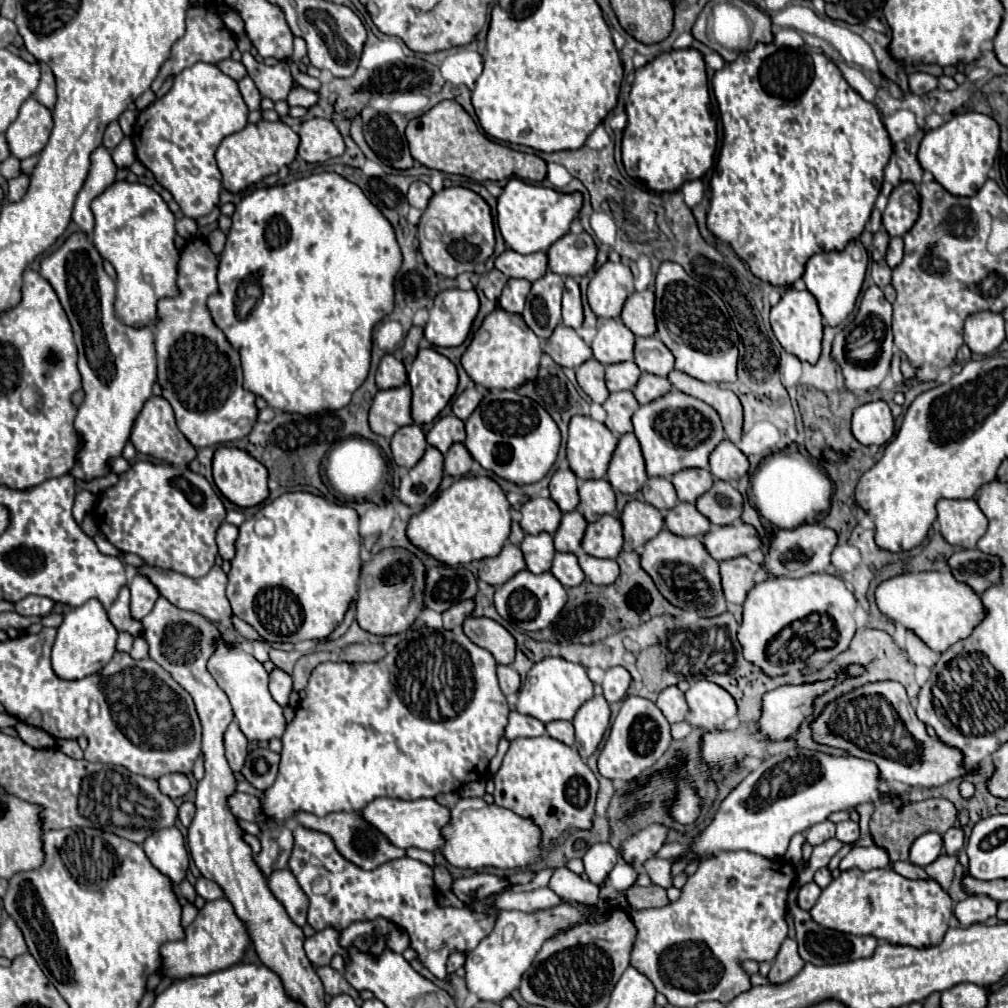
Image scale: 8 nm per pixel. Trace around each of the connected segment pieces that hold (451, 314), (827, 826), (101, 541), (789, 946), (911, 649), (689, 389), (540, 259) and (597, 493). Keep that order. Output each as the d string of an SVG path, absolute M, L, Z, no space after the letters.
M451 288L451 290L439 292L433 308L429 310L429 336L427 336L427 326L425 326L425 338L429 338L433 346L461 346L471 330L471 324L477 312L479 312L479 298L475 290Z
M831 820L819 822L817 826L809 828L809 830L807 830L807 834L805 834L805 838L807 838L807 842L809 842L811 846L823 844L825 840L829 840L829 838L833 838L833 836L835 836L835 824L833 824Z
M98 533L93 539L100 552L105 555L118 556L119 550L117 550L102 533Z
M785 938L785 942L781 944L781 948L773 960L773 966L767 974L767 978L773 984L787 982L789 978L793 978L793 974L797 974L801 970L803 964L805 962L801 960L801 956L797 952L797 942L793 938Z
M907 630L905 634L905 650L909 654L909 658L913 660L913 664L917 666L935 666L939 654L929 650L929 646L925 646L925 642L921 642L921 638L917 638L917 634L913 634L911 630Z
M673 370L669 374L669 380L671 380L671 384L677 390L681 390L681 392L685 392L689 396L695 396L695 398L707 402L709 406L713 406L717 410L717 414L721 416L721 422L723 422L727 438L733 444L737 444L741 440L741 432L743 432L743 408L741 408L741 402L739 402L739 398L737 398L735 392L723 390L717 384L701 382L697 378L691 378L685 372L679 372L679 370Z
M505 250L501 256L495 260L495 268L501 270L509 278L525 278L529 282L535 282L537 278L545 276L549 270L547 264L547 254L545 252L535 252L535 254L517 254L515 250Z
M605 478L581 480L579 496L581 496L579 510L583 512L587 522L595 522L597 518L601 518L605 514L615 512L615 492Z

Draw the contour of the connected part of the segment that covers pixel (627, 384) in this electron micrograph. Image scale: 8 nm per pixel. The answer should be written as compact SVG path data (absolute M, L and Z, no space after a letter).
M619 362L605 368L605 380L607 380L609 392L633 390L639 376L641 376L641 370L635 362Z

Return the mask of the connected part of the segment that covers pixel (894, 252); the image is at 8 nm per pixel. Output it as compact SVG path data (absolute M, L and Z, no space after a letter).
M897 236L897 238L891 238L885 260L887 260L889 268L895 268L901 262L901 258L903 258L903 238Z

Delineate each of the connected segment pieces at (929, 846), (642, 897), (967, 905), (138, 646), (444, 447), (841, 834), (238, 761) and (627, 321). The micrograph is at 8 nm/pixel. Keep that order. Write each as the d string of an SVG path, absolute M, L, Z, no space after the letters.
M927 832L927 834L921 834L913 842L911 852L909 852L909 862L917 864L917 866L927 866L941 852L943 852L943 840L941 840L941 836L935 834L935 832Z
M651 886L651 888L631 888L629 890L629 904L633 910L645 910L645 908L659 908L667 906L667 892L661 886Z
M971 896L963 902L957 902L953 916L957 918L959 926L967 928L975 922L985 922L987 918L997 914L997 906L999 902L993 898L985 898L985 896Z
M135 638L135 642L133 642L133 648L131 648L131 652L129 652L135 660L141 660L141 658L147 658L149 656L149 644L145 642L145 638Z
M457 416L439 418L433 428L427 432L427 442L441 450L443 454L449 450L451 444L465 440L465 424Z
M845 820L845 822L839 822L837 824L837 840L845 842L845 844L851 844L859 838L859 824L853 822L853 820Z
M233 720L229 728L225 730L225 756L227 756L231 770L241 772L245 764L245 756L247 756L247 738L245 734L241 734L237 720Z
M651 290L645 292L633 292L621 312L623 324L635 334L635 336L655 336L657 334L657 322L653 314L655 306L655 294Z

